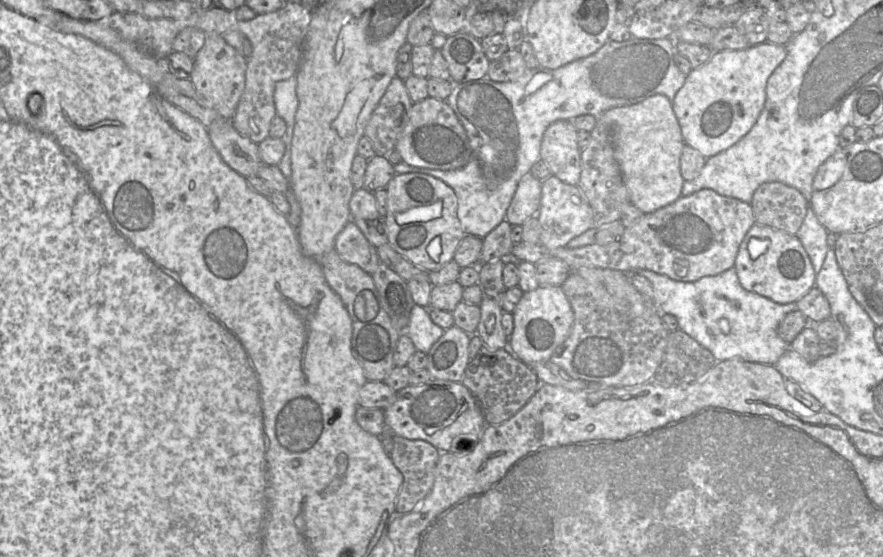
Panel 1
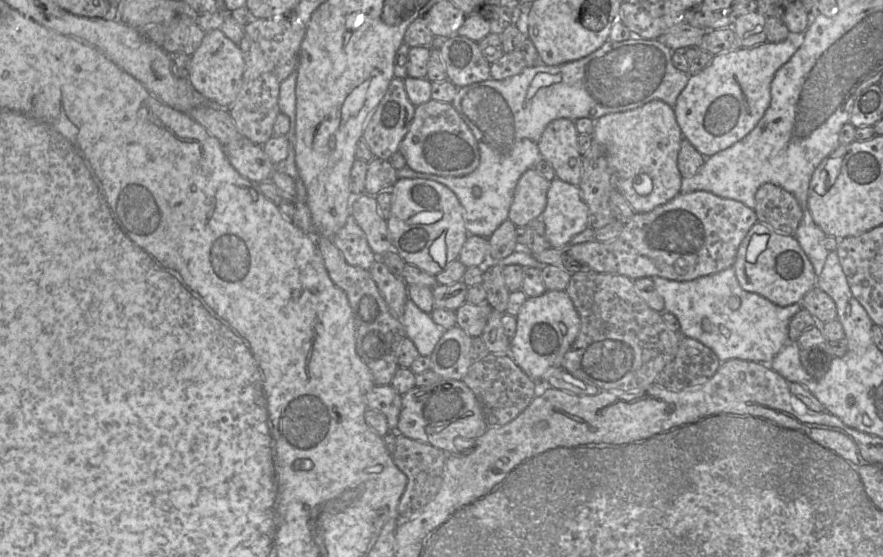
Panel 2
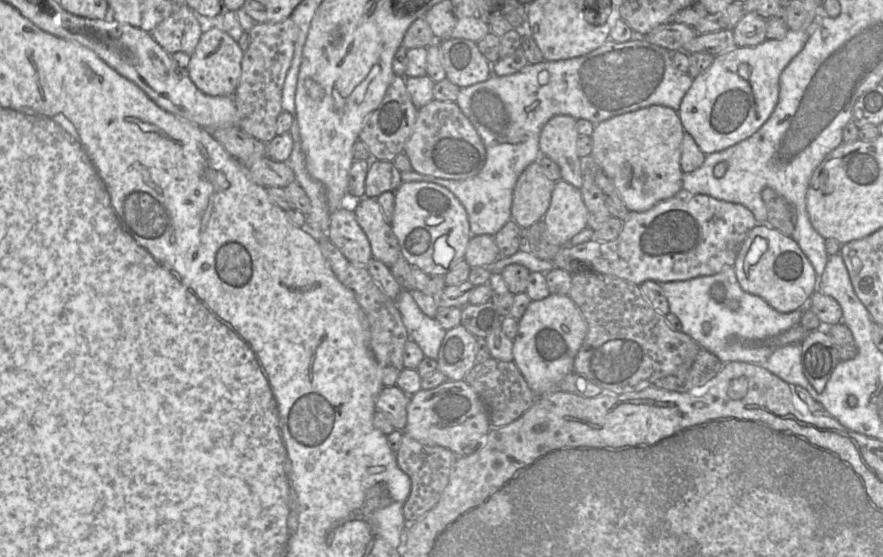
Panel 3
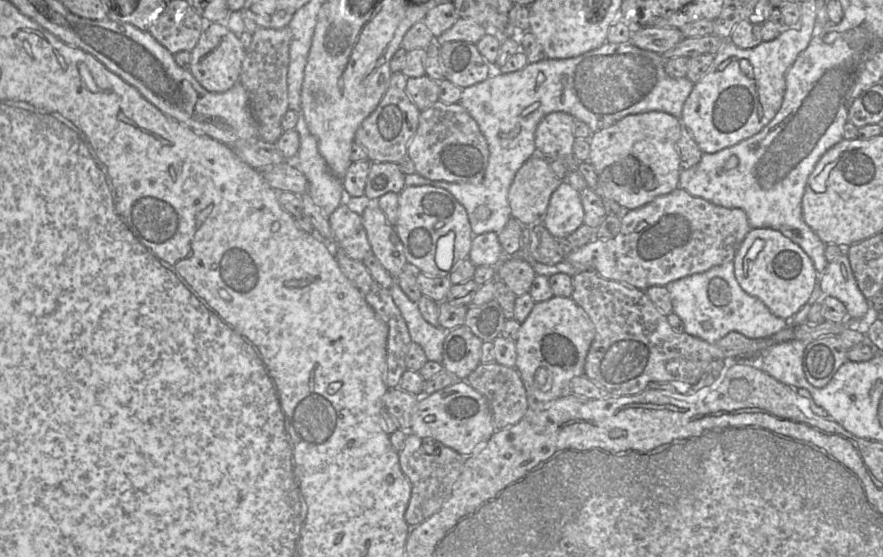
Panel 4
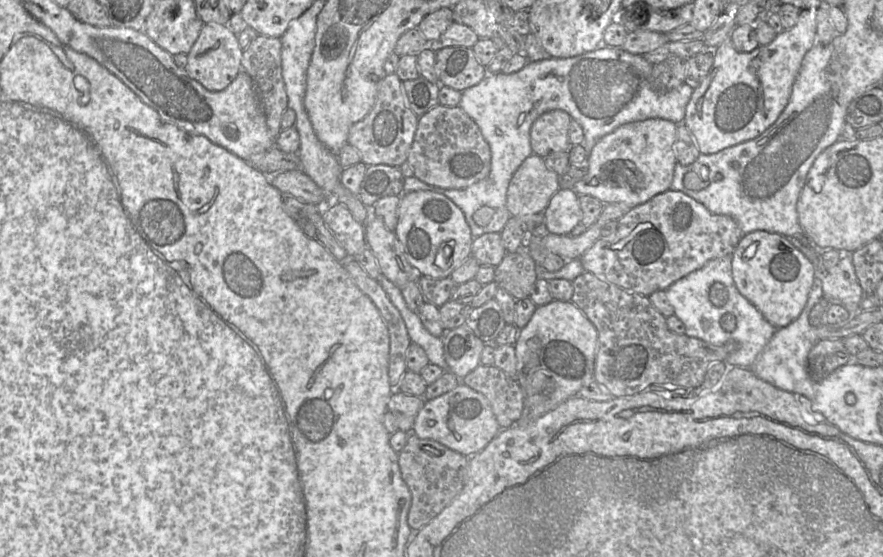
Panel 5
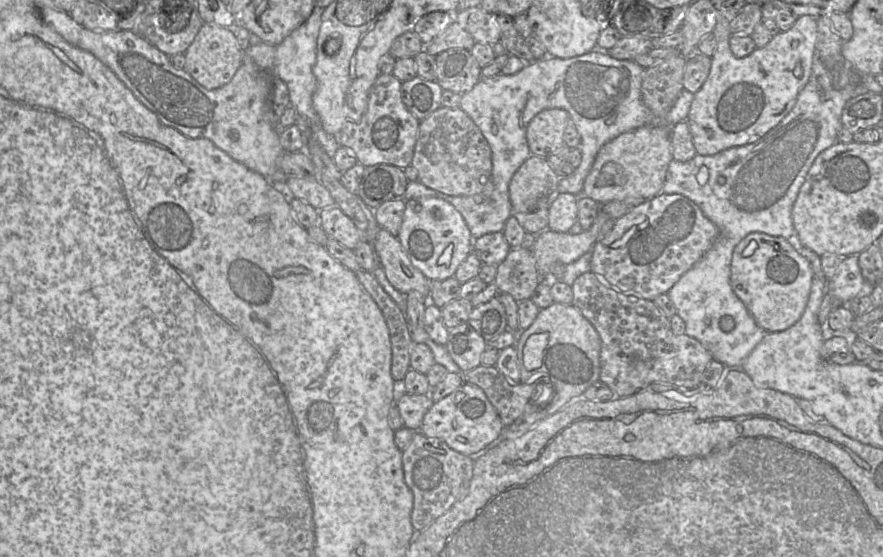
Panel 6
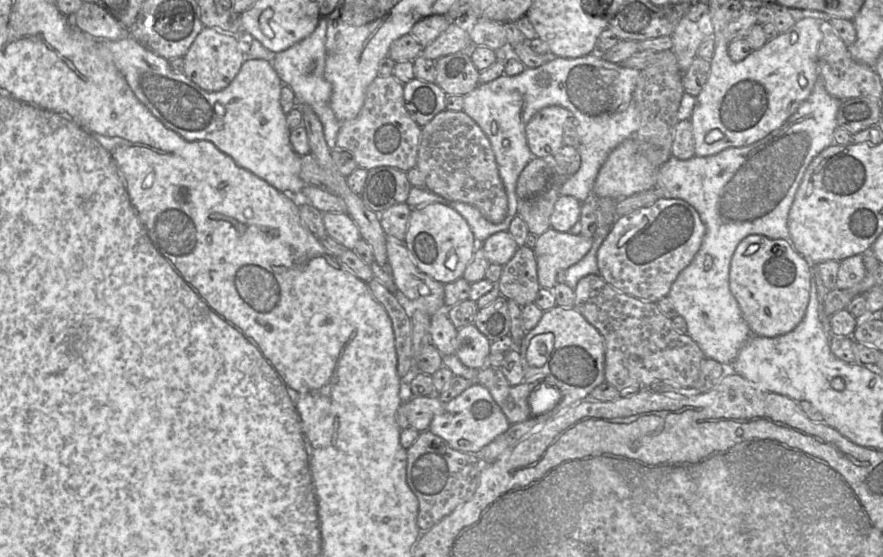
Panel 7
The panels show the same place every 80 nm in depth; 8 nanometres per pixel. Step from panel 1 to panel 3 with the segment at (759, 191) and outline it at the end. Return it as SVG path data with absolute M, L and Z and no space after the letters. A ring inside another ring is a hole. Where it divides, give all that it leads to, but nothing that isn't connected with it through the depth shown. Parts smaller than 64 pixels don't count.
M764 188L761 198L767 210L766 224L786 236L791 236L795 229L793 206L771 188Z

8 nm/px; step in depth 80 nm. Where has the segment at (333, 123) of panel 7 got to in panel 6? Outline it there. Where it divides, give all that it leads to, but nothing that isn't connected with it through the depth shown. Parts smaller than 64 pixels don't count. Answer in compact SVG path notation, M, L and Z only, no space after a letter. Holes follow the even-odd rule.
M315 6L309 18L298 28L293 30L279 45L275 51L275 74L282 79L289 90L290 103L298 114L297 125L308 136L317 140L329 157L333 158L340 144L337 136L328 134L313 107L313 94L317 88L317 79L313 74L316 63L317 39L322 22L324 8Z

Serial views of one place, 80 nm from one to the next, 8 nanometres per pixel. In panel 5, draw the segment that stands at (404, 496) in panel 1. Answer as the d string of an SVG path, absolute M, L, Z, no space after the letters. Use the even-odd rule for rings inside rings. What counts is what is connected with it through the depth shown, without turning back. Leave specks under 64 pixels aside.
M408 435L404 448L398 453L401 477L411 493L407 522L417 531L436 517L461 492L469 458L432 439Z

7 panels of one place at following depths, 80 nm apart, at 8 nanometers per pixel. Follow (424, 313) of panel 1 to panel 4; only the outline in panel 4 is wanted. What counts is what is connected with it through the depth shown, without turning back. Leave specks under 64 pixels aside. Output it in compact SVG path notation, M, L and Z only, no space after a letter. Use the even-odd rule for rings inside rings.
M394 278L394 284L389 289L389 291L394 300L394 303L399 308L402 317L406 322L412 342L417 343L422 347L429 361L442 363L444 340L447 336L447 332L451 330L445 330L439 325L433 326L430 323L428 323L422 316L418 308L418 304L414 303L407 297L407 295L403 292L400 286L395 282L395 278Z

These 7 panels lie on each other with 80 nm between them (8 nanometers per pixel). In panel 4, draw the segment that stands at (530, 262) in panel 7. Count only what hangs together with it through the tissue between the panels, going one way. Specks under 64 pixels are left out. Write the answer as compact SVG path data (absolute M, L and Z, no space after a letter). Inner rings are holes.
M507 257L496 266L496 278L504 282L516 296L529 293L536 273L522 257Z

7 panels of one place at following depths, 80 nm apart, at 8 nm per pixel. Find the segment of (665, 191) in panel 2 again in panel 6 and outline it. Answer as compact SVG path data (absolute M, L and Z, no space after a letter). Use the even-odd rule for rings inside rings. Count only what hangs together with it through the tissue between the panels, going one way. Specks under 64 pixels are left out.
M666 124L642 126L603 145L585 179L582 195L602 205L615 200L650 199L662 193L668 166L673 159L671 127Z

